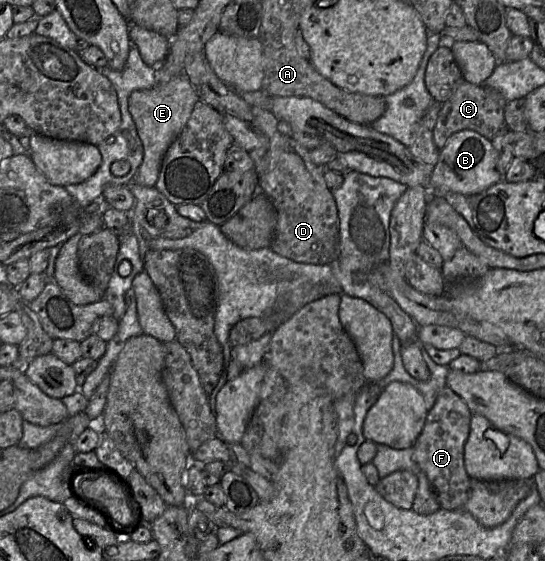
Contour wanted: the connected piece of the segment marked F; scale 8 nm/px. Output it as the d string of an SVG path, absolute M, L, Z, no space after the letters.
M447 385L439 392L434 406L428 410L423 430L413 445L413 460L426 474L432 491L440 505L440 509L463 509L469 497L471 479L464 465L464 447L470 432L473 413L466 402Z

